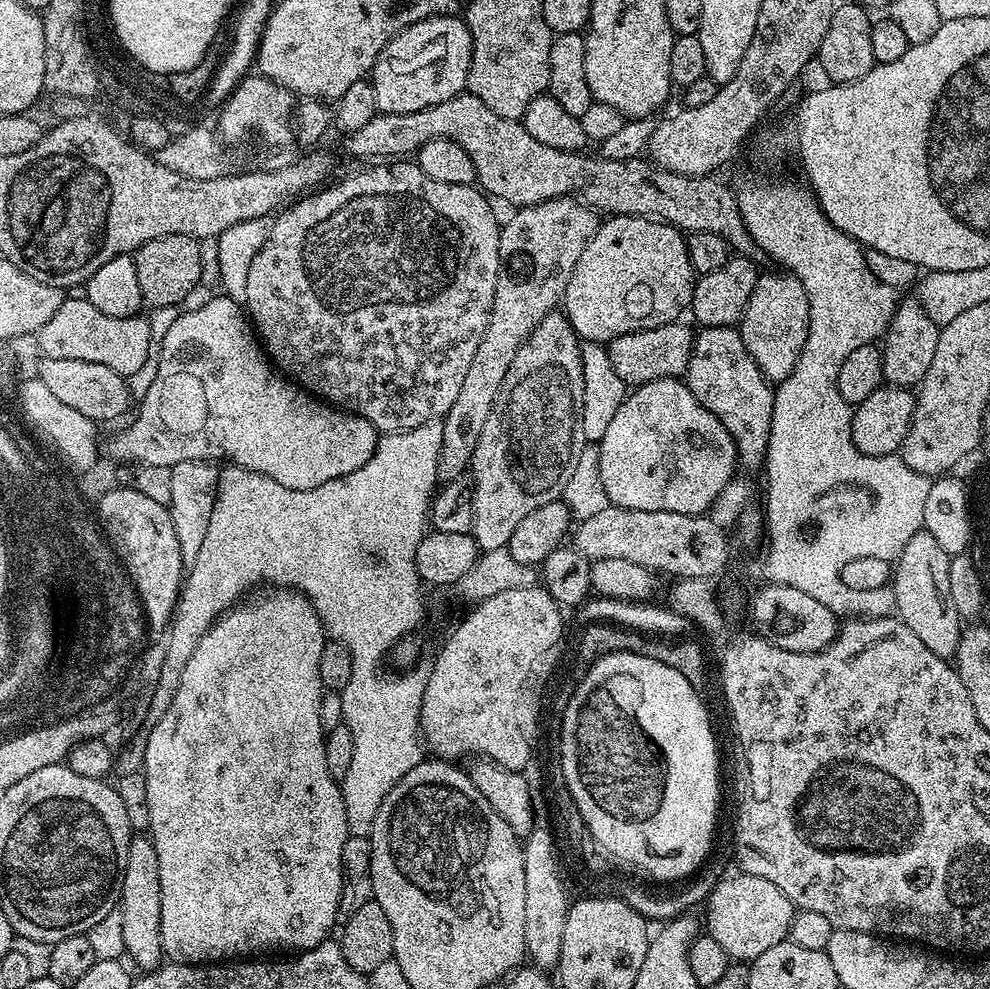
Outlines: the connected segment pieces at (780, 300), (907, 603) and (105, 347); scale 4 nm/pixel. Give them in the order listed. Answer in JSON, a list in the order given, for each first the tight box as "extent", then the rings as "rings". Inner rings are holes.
[{"extent":[738,270,810,382],"rings":[[[772,270],[757,275],[754,294],[750,294],[750,302],[746,302],[744,317],[741,318],[738,331],[750,358],[762,370],[762,374],[770,382],[784,380],[794,370],[794,362],[798,362],[798,354],[802,354],[802,346],[808,337],[810,326],[810,306],[806,298],[806,290],[802,290],[802,282],[784,270]]]},{"extent":[890,530,962,661],"rings":[[[926,530],[918,531],[906,546],[902,546],[894,561],[894,571],[890,581],[892,600],[896,603],[895,615],[914,635],[926,645],[926,650],[951,661],[958,650],[962,631],[962,617],[950,598],[950,562],[952,557],[942,546],[938,546],[934,534]]]},{"extent":[38,298,154,378],"rings":[[[65,298],[62,306],[58,306],[56,313],[50,317],[50,322],[40,328],[38,339],[44,356],[98,362],[102,366],[110,366],[110,370],[125,378],[141,369],[154,352],[150,326],[143,315],[110,318],[110,314],[102,314],[102,310],[98,310],[98,306],[91,304],[87,298]]]}]

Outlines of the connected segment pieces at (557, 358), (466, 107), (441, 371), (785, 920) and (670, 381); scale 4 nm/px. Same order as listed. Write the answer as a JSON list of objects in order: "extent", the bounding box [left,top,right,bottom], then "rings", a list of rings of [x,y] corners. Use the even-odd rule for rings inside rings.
[{"extent":[470,310,586,553],"rings":[[[553,310],[548,316],[538,322],[538,326],[526,338],[526,342],[514,354],[514,362],[510,362],[510,371],[506,374],[506,382],[498,390],[498,398],[494,402],[494,410],[490,410],[490,418],[486,418],[486,426],[482,426],[482,435],[478,438],[478,446],[474,446],[474,452],[470,465],[470,483],[472,486],[472,531],[471,535],[476,540],[477,549],[481,553],[495,550],[498,547],[507,547],[510,542],[510,534],[514,534],[518,522],[526,518],[526,514],[538,510],[538,506],[546,506],[546,502],[554,502],[562,497],[566,482],[577,465],[578,456],[582,453],[586,443],[581,428],[581,404],[583,402],[583,366],[582,354],[580,353],[581,339],[570,326],[567,316]]]},{"extent":[343,94,762,262],"rings":[[[461,94],[454,98],[446,98],[446,102],[438,102],[438,106],[426,106],[426,110],[414,110],[410,114],[390,114],[389,112],[378,114],[374,118],[370,118],[370,122],[366,122],[366,126],[362,126],[359,130],[347,133],[343,137],[344,148],[352,156],[357,156],[360,160],[368,160],[364,162],[376,162],[381,158],[408,158],[413,155],[423,144],[431,140],[449,140],[458,146],[462,146],[462,150],[466,150],[466,154],[470,154],[470,162],[474,162],[474,170],[476,171],[476,184],[489,197],[495,198],[497,196],[500,200],[505,200],[506,203],[512,204],[516,208],[525,208],[526,206],[534,206],[541,204],[547,200],[553,200],[559,196],[571,196],[585,204],[589,208],[595,210],[597,213],[607,214],[609,217],[613,216],[641,216],[647,220],[657,220],[663,224],[672,224],[675,228],[680,229],[681,232],[687,234],[690,232],[709,232],[710,234],[718,234],[718,238],[722,238],[728,243],[729,249],[733,253],[741,256],[748,257],[749,260],[756,262],[761,259],[762,253],[760,248],[754,242],[754,238],[750,238],[750,234],[744,225],[744,219],[740,213],[740,207],[736,201],[736,192],[733,189],[728,189],[722,181],[716,180],[715,175],[710,176],[683,176],[682,174],[674,174],[668,172],[665,168],[657,168],[655,164],[649,162],[644,158],[637,158],[634,160],[604,160],[599,154],[585,154],[584,152],[567,152],[566,150],[550,150],[550,146],[542,146],[542,142],[538,142],[534,138],[530,138],[530,134],[526,134],[523,123],[518,120],[511,120],[510,118],[502,118],[498,114],[494,114],[494,110],[490,110],[486,106],[486,102],[482,102],[477,96],[471,94]]]},{"extent":[243,162,502,433],"rings":[[[380,162],[365,168],[368,168],[365,172],[358,172],[333,188],[321,187],[289,203],[275,217],[277,220],[273,224],[271,221],[261,248],[250,262],[243,303],[269,361],[292,383],[299,384],[304,391],[343,411],[366,418],[377,433],[405,432],[443,418],[450,406],[454,406],[458,390],[462,390],[462,381],[478,351],[478,342],[482,342],[482,334],[486,334],[490,310],[494,306],[494,290],[500,269],[498,246],[502,224],[499,219],[496,221],[488,205],[489,197],[479,187],[434,182],[434,178],[422,174],[420,165],[415,162]]]},{"extent":[706,875,797,962],"rings":[[[729,875],[713,888],[706,901],[706,932],[733,961],[751,962],[758,958],[758,954],[766,954],[770,946],[778,946],[789,939],[797,909],[792,900],[774,886],[774,882],[766,882],[766,878],[757,876],[739,875]]]},{"extent":[598,378,738,516],"rings":[[[662,378],[654,382],[635,385],[625,395],[621,405],[618,406],[617,414],[611,419],[610,426],[606,429],[606,434],[603,434],[598,442],[598,447],[600,450],[602,485],[608,495],[609,505],[618,508],[629,508],[630,510],[670,510],[671,512],[690,514],[691,516],[705,515],[715,504],[716,500],[719,499],[725,488],[733,483],[734,476],[732,476],[732,471],[737,471],[738,468],[734,438],[730,438],[726,426],[722,426],[718,422],[718,418],[714,418],[714,414],[710,414],[710,410],[706,410],[706,406],[702,406],[698,402],[698,398],[694,398],[694,394],[690,394],[687,384],[680,378]]]}]

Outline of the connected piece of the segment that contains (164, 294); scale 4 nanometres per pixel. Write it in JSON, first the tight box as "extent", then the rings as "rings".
{"extent":[134,234,202,309],"rings":[[[170,234],[154,238],[136,249],[134,259],[138,270],[138,287],[142,289],[142,298],[149,309],[176,308],[192,291],[200,288],[202,261],[199,240],[193,236]]]}

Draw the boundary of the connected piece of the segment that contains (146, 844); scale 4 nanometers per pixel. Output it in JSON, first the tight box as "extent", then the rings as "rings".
{"extent":[118,835,165,970],"rings":[[[133,835],[130,846],[126,850],[126,870],[122,878],[118,908],[122,914],[122,935],[126,941],[124,950],[127,959],[133,965],[136,963],[140,970],[155,970],[161,967],[162,961],[165,959],[164,947],[162,946],[162,882],[158,874],[158,850],[154,850],[151,835]]]}

